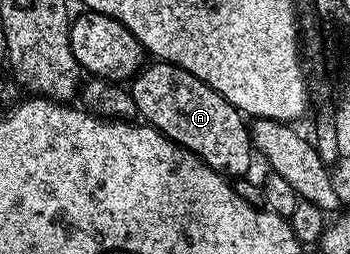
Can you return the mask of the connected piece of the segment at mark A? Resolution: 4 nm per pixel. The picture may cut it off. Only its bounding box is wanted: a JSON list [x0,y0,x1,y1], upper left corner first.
[131,61,255,177]

